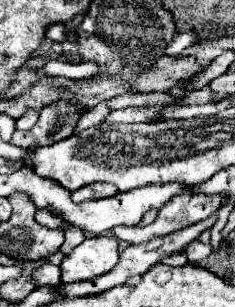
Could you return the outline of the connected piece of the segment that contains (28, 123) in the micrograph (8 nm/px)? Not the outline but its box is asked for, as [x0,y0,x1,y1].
[17,109,39,131]

